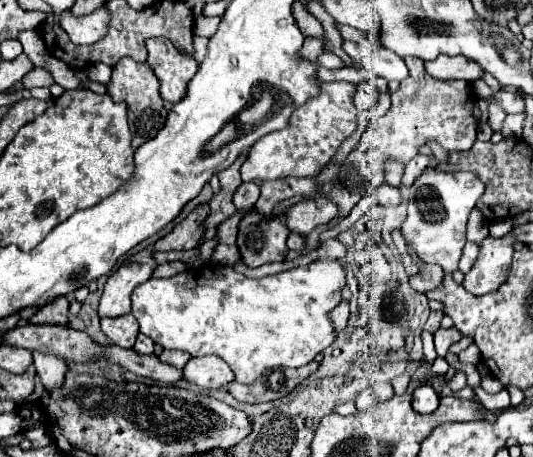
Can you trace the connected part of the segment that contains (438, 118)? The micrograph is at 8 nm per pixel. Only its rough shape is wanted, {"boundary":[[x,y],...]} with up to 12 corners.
{"boundary":[[406,57],[410,77],[348,161],[370,185],[388,157],[408,163],[436,141],[476,141],[470,83],[434,79]]}

